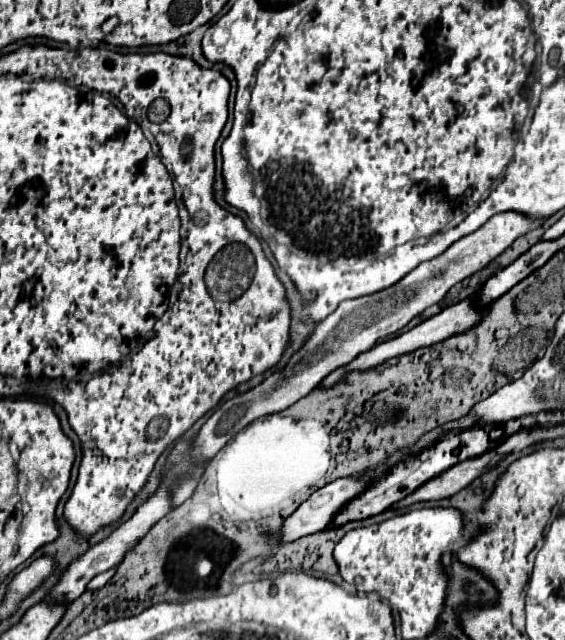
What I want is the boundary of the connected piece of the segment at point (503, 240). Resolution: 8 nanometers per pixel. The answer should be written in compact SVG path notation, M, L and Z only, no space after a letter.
M501 212L493 216L483 228L469 234L467 238L461 238L451 248L447 248L441 256L423 262L413 272L409 272L403 280L399 280L395 286L381 290L371 296L345 300L337 306L335 312L331 312L323 322L315 326L315 330L309 334L307 342L291 356L285 368L269 374L261 384L255 388L233 396L231 400L219 404L215 412L209 416L209 420L203 424L201 432L195 438L193 456L197 460L213 458L239 430L243 430L247 424L251 424L257 418L263 418L267 414L281 412L307 396L319 382L331 374L333 370L345 366L347 362L353 362L359 352L371 350L371 346L397 330L401 330L411 318L421 314L425 308L437 304L451 286L465 280L467 276L479 272L485 268L495 256L499 256L507 246L513 244L513 240L535 226L541 226L541 220L527 220L519 212Z

